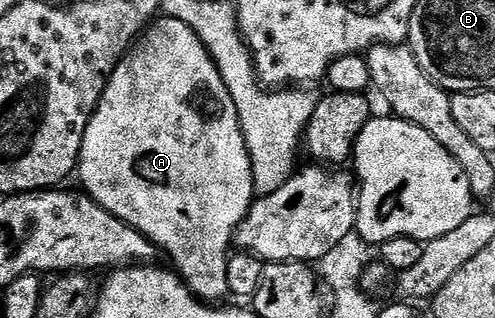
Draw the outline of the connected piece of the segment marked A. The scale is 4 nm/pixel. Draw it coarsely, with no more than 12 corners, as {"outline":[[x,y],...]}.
{"outline":[[160,16],[108,75],[83,193],[229,297],[254,201],[202,40]]}

